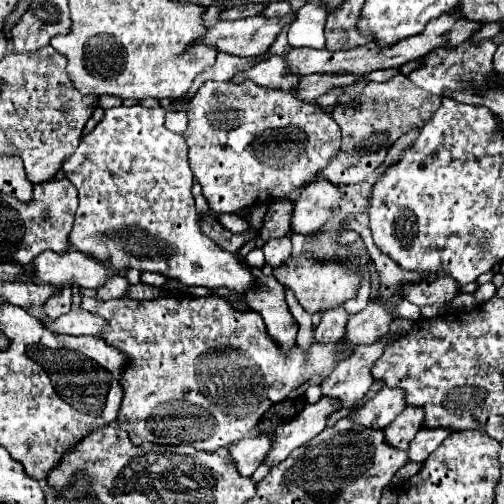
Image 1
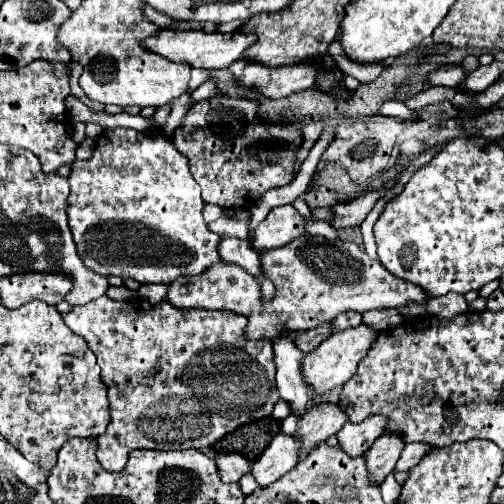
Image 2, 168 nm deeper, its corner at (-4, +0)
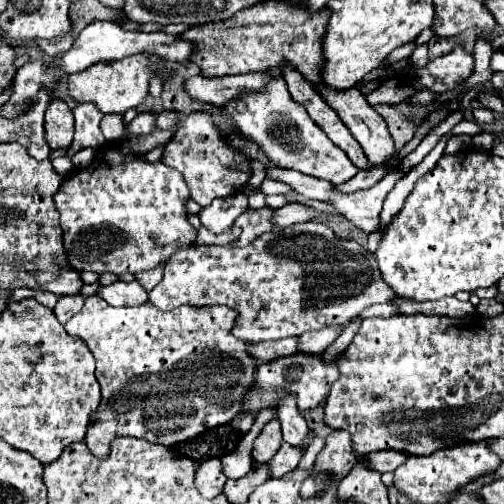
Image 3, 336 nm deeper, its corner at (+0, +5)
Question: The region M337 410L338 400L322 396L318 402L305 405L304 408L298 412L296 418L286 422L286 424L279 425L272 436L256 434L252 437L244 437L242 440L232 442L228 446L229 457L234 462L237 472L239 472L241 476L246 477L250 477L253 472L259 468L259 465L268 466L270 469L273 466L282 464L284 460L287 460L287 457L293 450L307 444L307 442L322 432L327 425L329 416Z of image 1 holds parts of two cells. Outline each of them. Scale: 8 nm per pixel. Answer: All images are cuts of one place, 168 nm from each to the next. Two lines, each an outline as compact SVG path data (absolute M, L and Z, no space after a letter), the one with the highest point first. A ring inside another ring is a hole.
M322 396L318 402L305 405L297 417L279 425L271 436L271 450L262 465L272 468L282 464L293 450L307 444L326 427L328 418L338 410L338 400Z
M254 435L232 442L229 446L229 457L234 462L241 476L250 477L262 465L267 452L271 450L270 435Z

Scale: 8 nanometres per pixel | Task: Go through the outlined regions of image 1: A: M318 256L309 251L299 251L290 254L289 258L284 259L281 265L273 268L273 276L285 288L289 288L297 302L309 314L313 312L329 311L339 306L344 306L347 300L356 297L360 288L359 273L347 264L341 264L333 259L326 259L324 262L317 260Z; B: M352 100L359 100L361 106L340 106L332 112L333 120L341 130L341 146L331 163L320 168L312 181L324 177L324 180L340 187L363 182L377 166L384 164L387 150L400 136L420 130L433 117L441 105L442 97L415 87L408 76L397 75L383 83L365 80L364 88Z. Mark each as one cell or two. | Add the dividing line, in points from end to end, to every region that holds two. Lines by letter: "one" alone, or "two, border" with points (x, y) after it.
A: one
B: one

